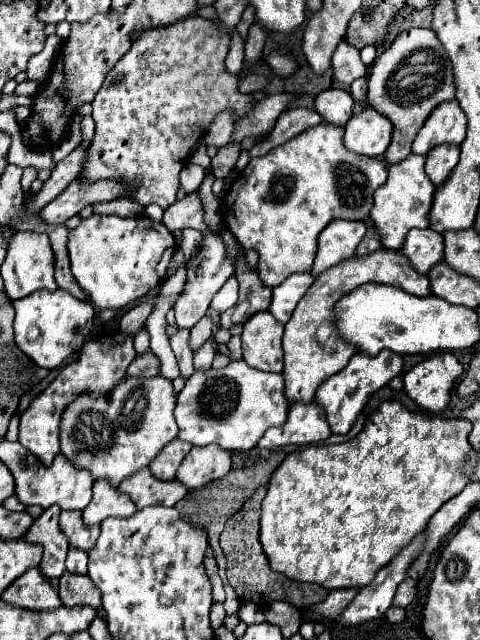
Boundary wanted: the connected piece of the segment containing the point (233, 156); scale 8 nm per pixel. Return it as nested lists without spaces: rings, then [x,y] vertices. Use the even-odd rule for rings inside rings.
[[[240,144],[222,146],[218,154],[212,158],[212,174],[216,178],[228,178],[236,168],[238,154],[240,154]]]

